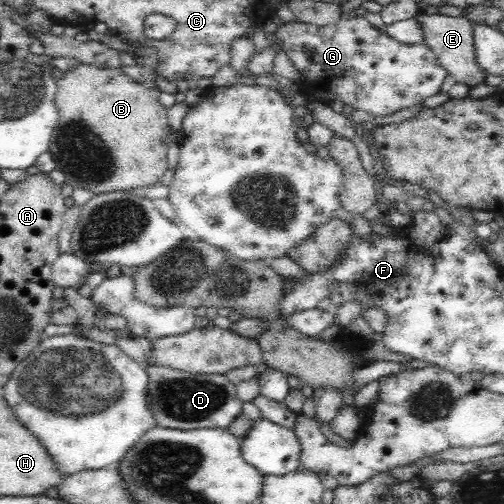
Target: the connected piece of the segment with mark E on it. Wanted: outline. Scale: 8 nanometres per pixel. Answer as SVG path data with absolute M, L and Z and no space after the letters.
M420 11L415 18L418 19L418 23L422 27L423 42L437 55L437 61L441 67L447 70L448 74L454 76L456 82L467 84L470 87L484 82L485 71L481 70L476 61L476 54L474 54L473 24L471 21L466 17L451 17L432 11L431 13Z

